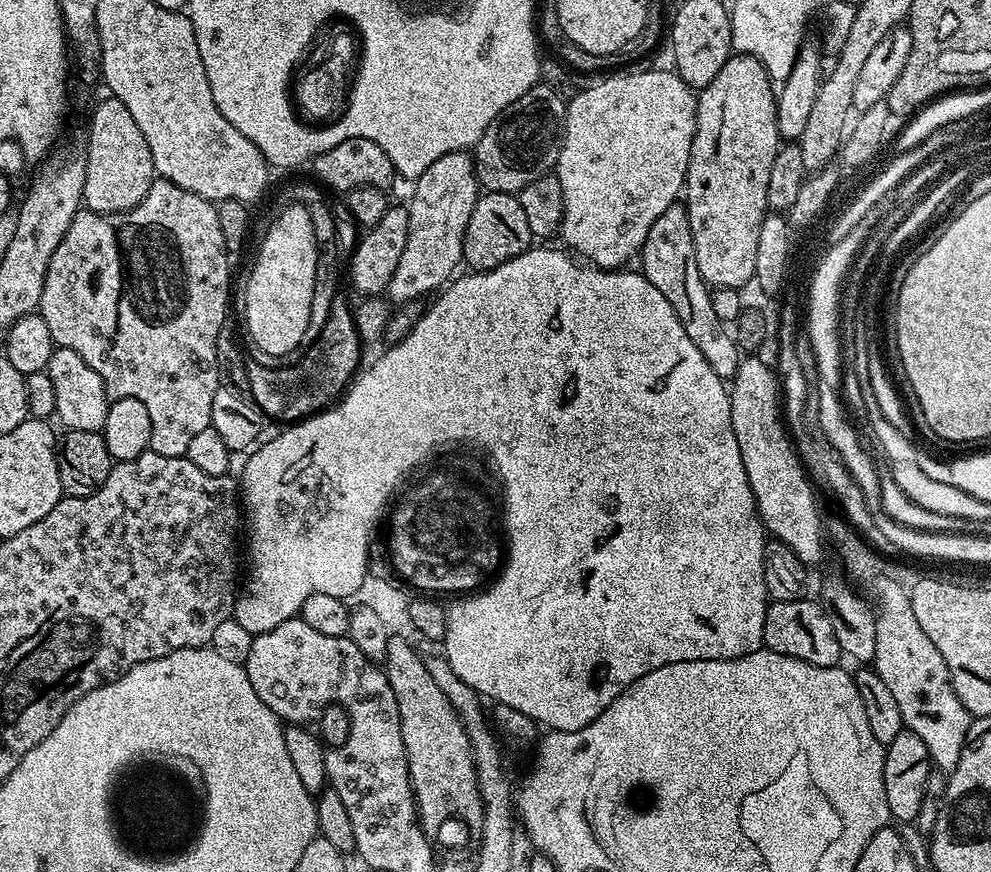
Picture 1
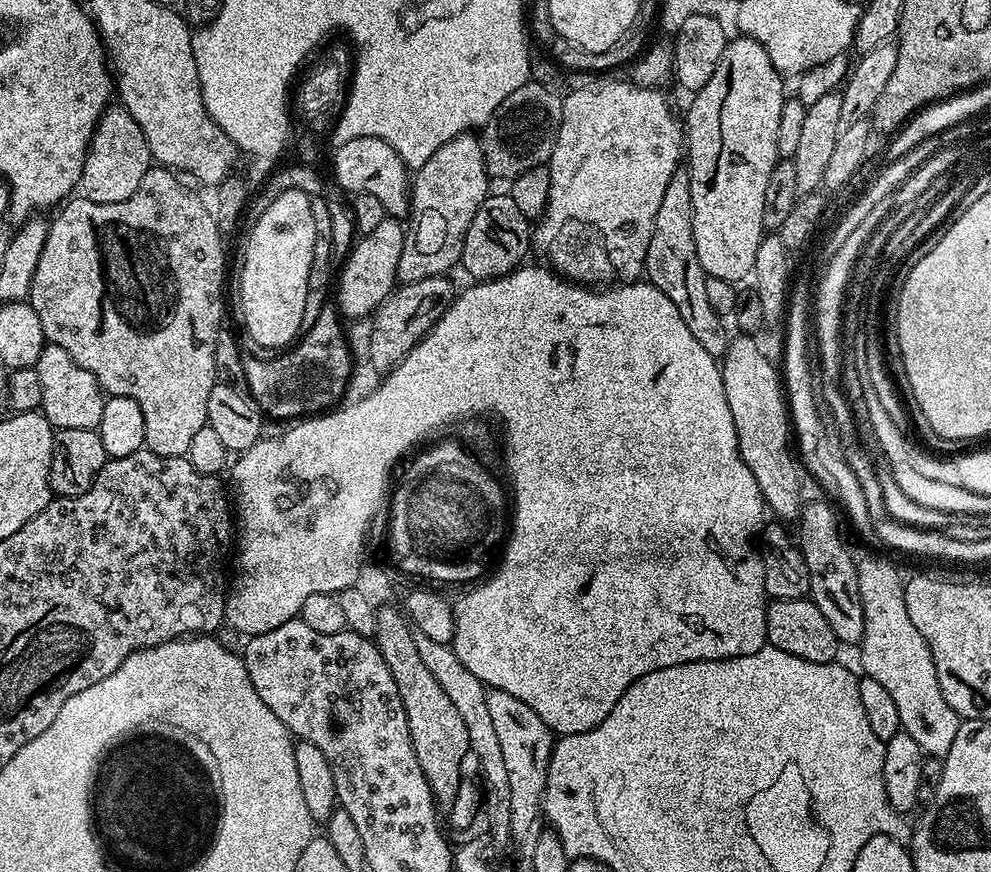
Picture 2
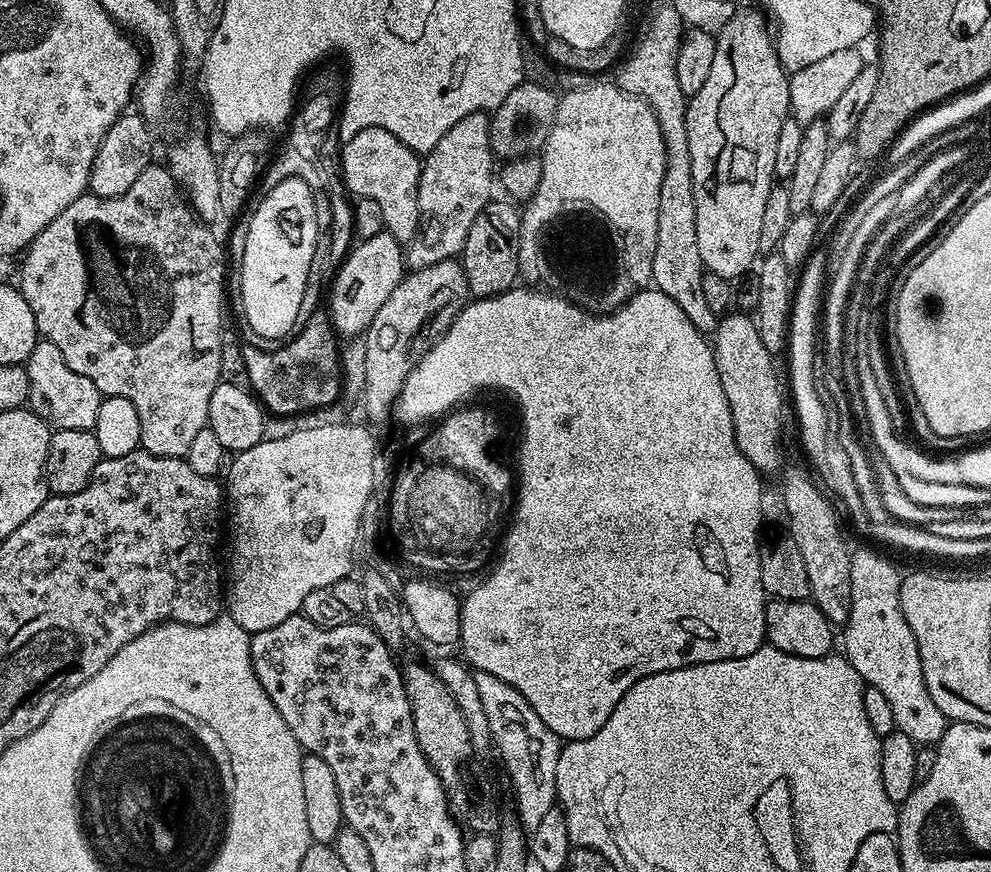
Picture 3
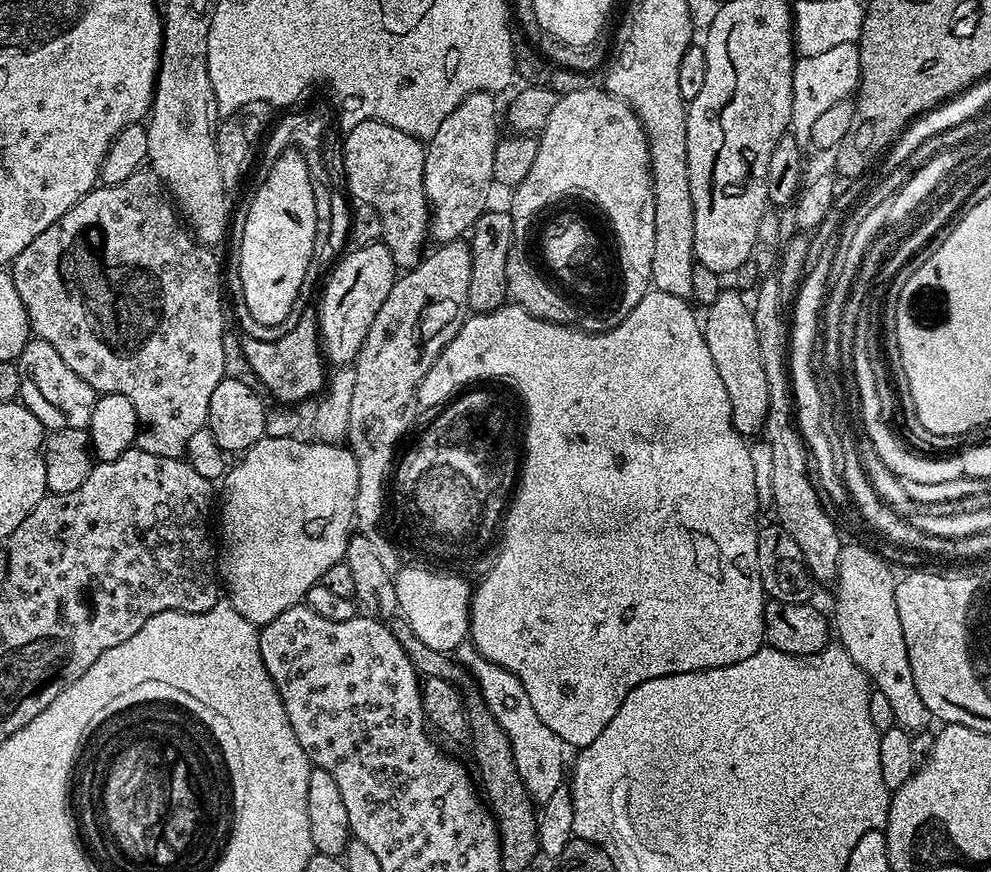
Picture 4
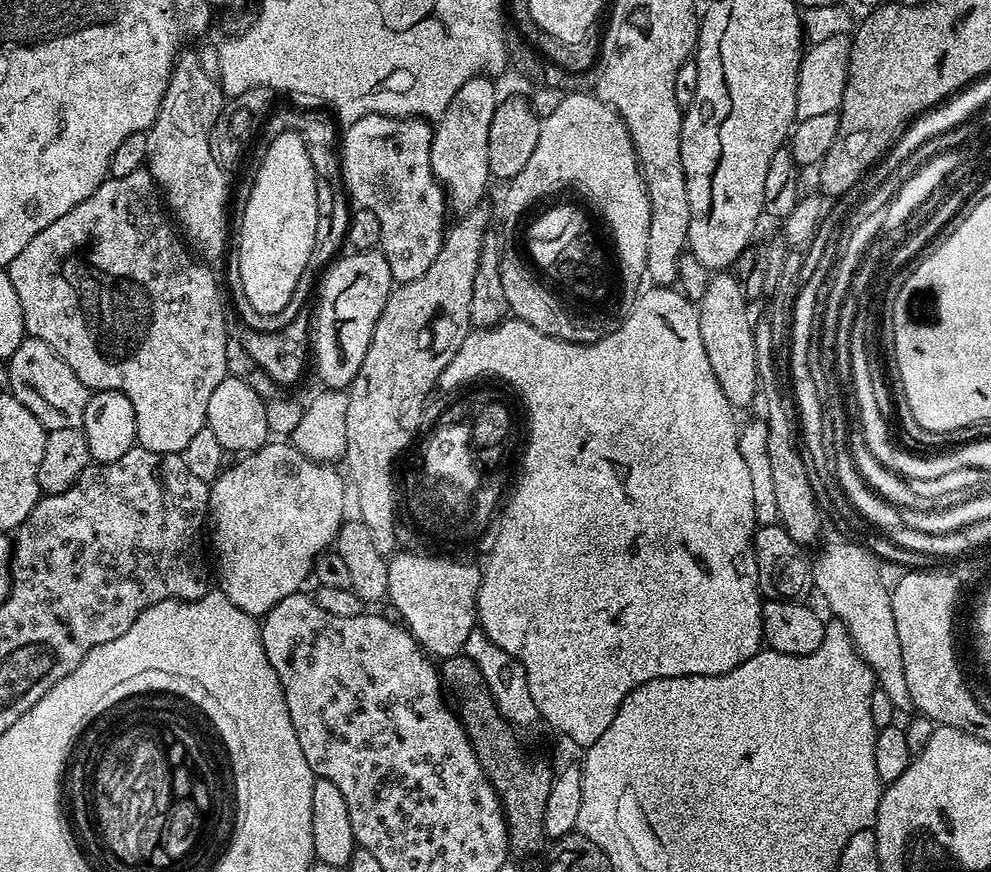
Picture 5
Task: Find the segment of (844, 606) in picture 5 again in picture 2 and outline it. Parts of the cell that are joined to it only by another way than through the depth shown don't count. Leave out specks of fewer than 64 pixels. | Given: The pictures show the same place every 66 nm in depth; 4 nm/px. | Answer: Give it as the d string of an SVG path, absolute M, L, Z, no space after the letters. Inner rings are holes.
M860 560L857 570L858 594L861 596L862 610L865 614L865 632L858 643L860 664L863 675L874 678L874 682L882 682L882 686L890 694L890 702L898 710L900 727L929 756L945 756L951 743L958 734L960 715L942 698L942 686L938 686L938 674L934 666L934 658L930 654L930 646L922 634L918 634L918 626L910 622L910 613L906 610L904 597L905 577L888 560Z

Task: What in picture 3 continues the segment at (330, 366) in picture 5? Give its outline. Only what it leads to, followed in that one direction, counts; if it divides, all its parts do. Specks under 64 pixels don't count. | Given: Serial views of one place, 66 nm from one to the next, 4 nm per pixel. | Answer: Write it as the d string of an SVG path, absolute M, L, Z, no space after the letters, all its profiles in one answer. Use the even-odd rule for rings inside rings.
M388 231L374 234L374 238L366 238L355 246L357 248L352 248L336 269L330 285L332 297L328 296L326 300L326 311L332 318L332 324L344 338L363 337L370 322L374 322L374 314L382 310L382 302L390 298L394 286L398 286L398 282L406 275L405 249L401 241L393 238Z

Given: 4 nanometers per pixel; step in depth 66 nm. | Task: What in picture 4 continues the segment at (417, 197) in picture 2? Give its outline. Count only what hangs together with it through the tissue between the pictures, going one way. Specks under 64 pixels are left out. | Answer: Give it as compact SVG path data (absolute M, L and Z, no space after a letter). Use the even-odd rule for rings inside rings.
M475 92L473 96L469 96L464 103L459 104L450 114L450 118L446 118L446 122L442 122L442 126L438 126L436 133L430 137L426 144L424 153L424 196L428 199L428 207L430 209L430 236L437 245L449 244L452 240L459 240L474 225L476 220L483 212L489 211L490 204L488 199L492 196L492 188L494 189L494 150L498 141L501 139L502 131L500 132L500 124L502 128L502 116L496 113L497 97L491 92Z

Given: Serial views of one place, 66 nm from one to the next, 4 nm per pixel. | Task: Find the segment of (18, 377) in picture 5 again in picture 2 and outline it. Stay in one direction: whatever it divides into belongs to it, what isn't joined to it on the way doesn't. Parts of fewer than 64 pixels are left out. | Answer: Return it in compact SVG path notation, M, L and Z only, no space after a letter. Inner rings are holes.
M45 343L35 369L42 385L42 402L39 411L44 413L44 417L52 424L53 429L99 429L106 393L94 378L94 374L90 374L90 370L82 370L82 366L78 366L78 362L74 362L74 358L70 358L70 354L62 350L62 346L49 343Z

